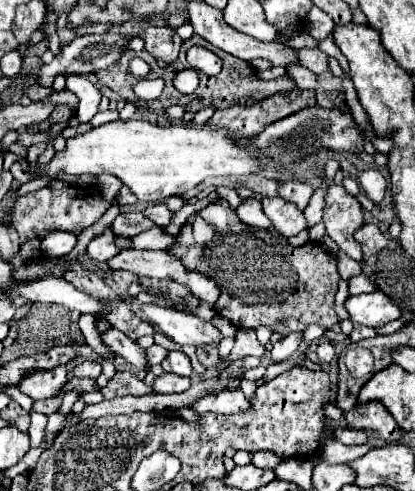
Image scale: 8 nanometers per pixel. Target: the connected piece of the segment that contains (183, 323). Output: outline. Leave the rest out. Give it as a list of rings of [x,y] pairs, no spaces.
[[[144,304],[140,308],[140,316],[154,324],[164,336],[178,344],[192,344],[204,346],[212,342],[220,342],[222,334],[212,322],[204,322],[198,316],[190,316],[186,312],[178,312],[176,308],[166,308],[158,304]]]

